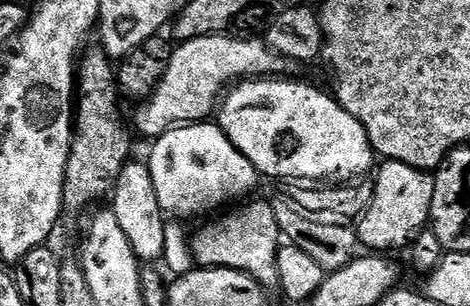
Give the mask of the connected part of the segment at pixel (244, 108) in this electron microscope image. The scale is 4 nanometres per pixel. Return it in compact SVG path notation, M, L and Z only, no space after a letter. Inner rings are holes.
M256 77L232 86L217 111L217 125L260 176L278 181L351 181L347 179L376 166L377 156L361 121L345 113L338 98L330 99L307 83L279 78L283 77Z

